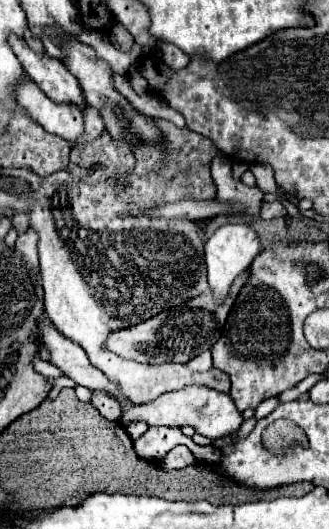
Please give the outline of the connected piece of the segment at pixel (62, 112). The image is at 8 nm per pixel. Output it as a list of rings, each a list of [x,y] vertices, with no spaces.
[[[31,79],[17,89],[19,105],[37,121],[47,133],[63,137],[71,147],[77,147],[77,139],[85,133],[83,111],[75,105],[55,105]]]

